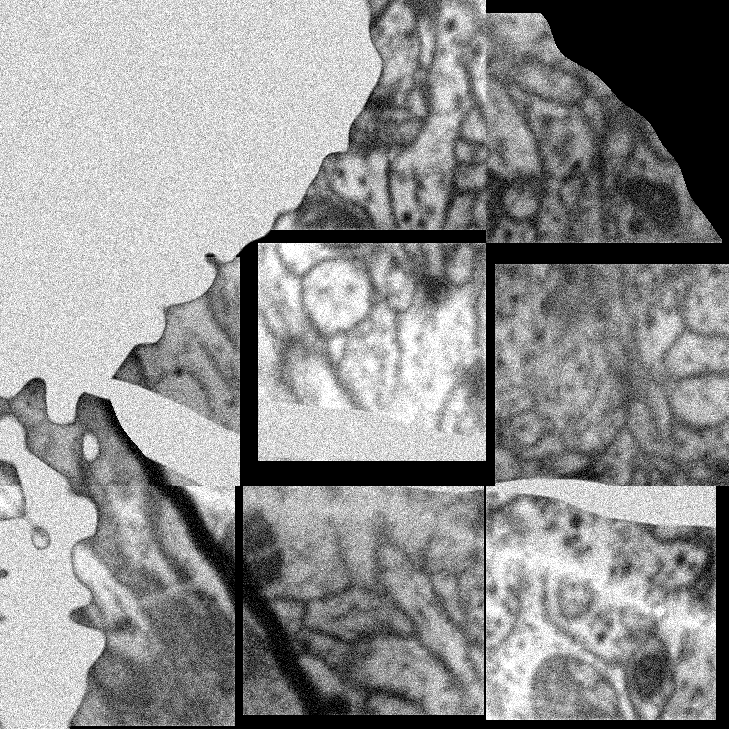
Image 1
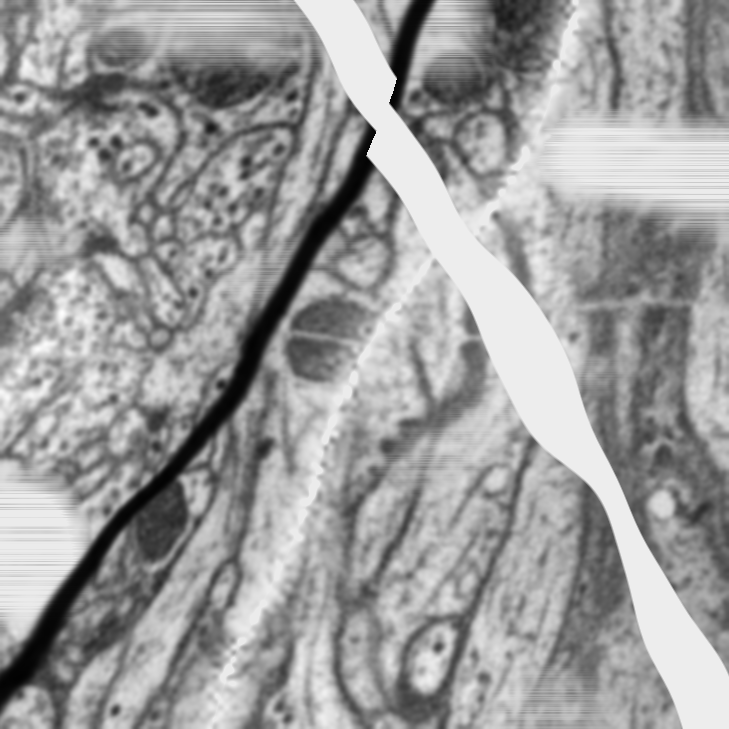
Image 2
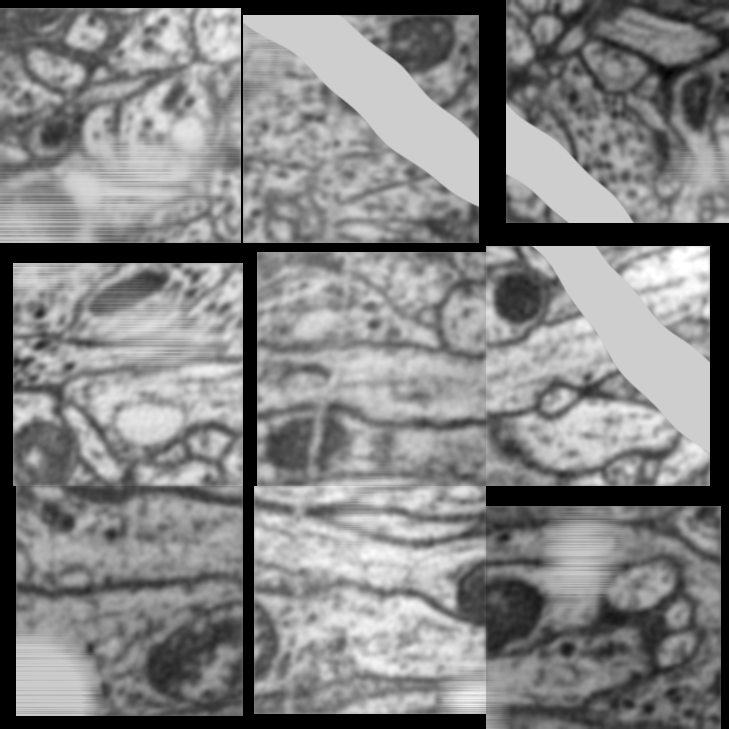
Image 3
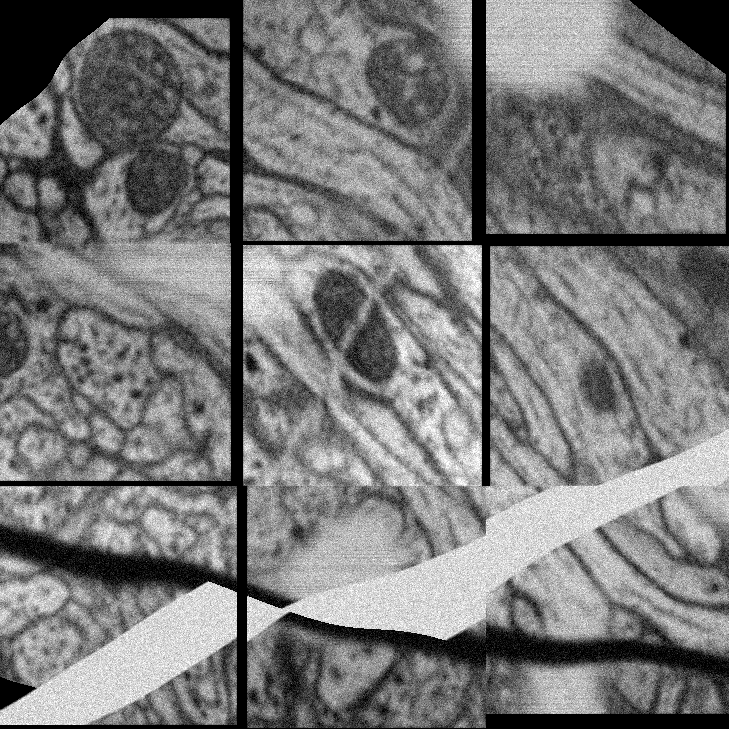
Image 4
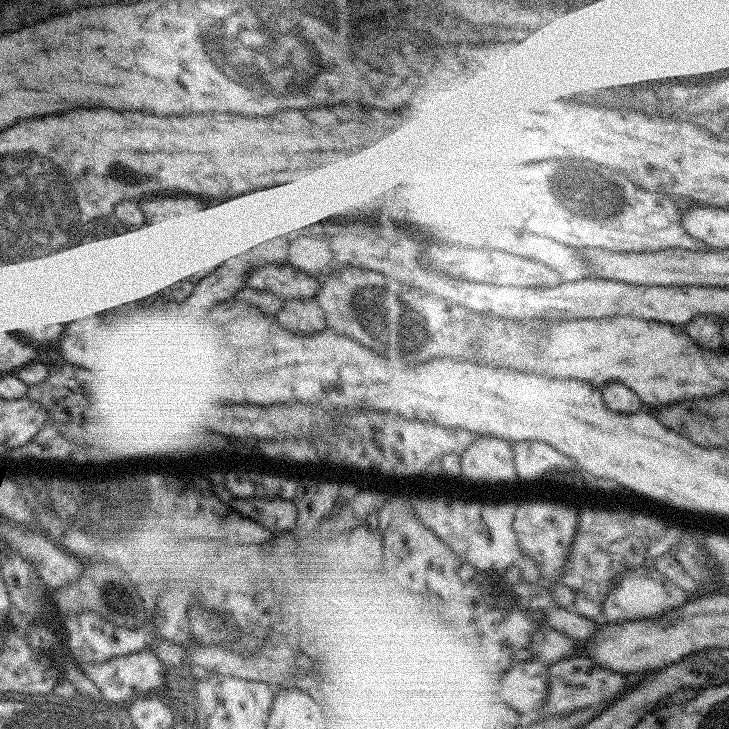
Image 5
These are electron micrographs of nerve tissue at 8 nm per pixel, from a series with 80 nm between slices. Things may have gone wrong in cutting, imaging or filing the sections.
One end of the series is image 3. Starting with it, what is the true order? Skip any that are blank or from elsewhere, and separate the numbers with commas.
3, 5, 4, 2, 1

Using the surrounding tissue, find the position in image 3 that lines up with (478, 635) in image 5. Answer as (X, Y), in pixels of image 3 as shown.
(474, 82)

